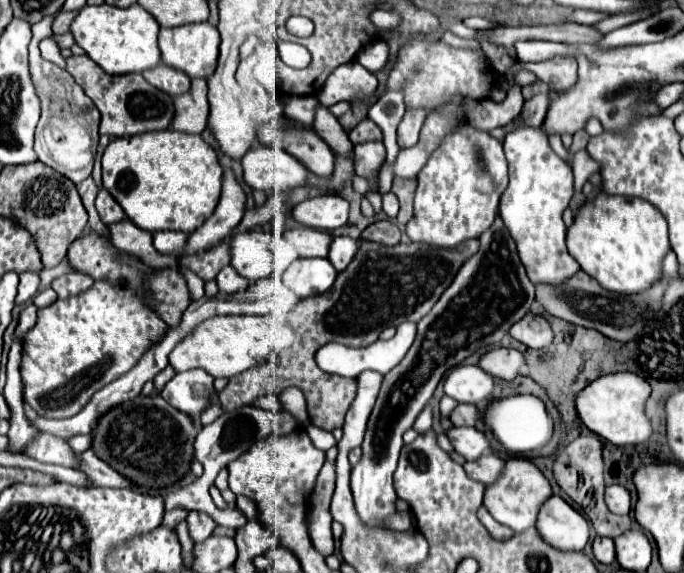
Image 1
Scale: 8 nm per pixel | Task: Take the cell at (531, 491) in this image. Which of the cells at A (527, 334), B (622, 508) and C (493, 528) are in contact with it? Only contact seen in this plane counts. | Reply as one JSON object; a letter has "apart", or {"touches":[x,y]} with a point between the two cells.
{"A":"apart","B":"apart","C":{"touches":[497,520]}}

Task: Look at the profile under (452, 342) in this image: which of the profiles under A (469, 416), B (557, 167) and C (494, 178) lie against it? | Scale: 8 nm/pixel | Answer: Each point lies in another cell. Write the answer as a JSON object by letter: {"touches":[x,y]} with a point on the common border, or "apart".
{"A":"apart","B":{"touches":[516,249]},"C":{"touches":[488,228]}}

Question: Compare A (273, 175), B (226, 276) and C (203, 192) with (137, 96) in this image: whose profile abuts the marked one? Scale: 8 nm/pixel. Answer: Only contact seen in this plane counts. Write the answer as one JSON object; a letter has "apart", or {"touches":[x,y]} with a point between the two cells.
{"A":"apart","B":"apart","C":{"touches":[141,133]}}

